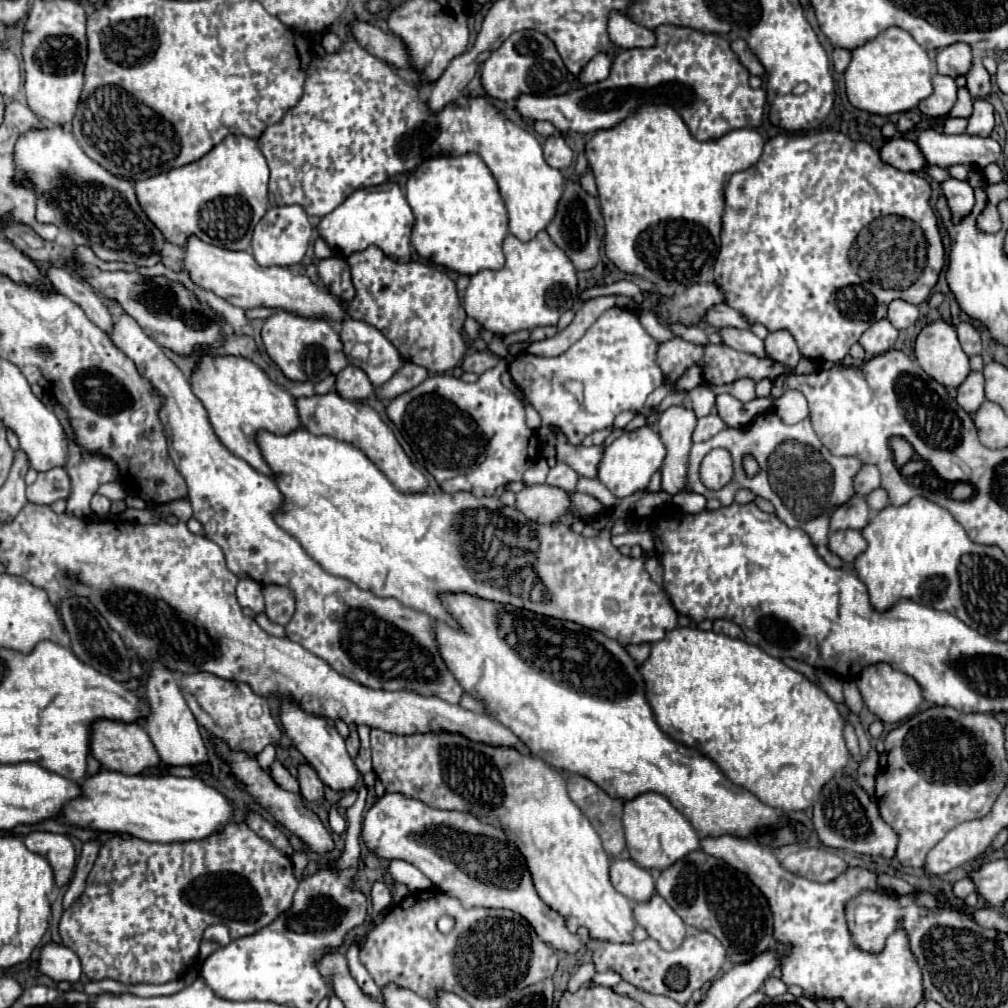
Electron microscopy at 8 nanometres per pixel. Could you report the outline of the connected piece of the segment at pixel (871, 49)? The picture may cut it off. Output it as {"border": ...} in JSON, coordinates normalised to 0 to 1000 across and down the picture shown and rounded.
{"border":[[[882,27],[868,39],[844,51],[844,63],[838,68],[838,86],[842,84],[842,100],[846,106],[866,114],[896,112],[926,92],[924,76],[928,74],[928,63],[920,57],[920,51],[896,29]]]}

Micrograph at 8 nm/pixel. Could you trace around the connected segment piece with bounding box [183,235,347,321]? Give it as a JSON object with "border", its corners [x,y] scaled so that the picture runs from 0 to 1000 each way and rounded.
{"border":[[[189,233],[184,243],[182,263],[189,279],[213,293],[221,295],[233,305],[251,307],[251,305],[275,305],[301,314],[328,314],[332,318],[342,316],[340,301],[334,295],[328,295],[324,287],[316,287],[307,275],[291,273],[285,265],[259,265],[245,249],[227,249],[215,243],[207,243],[197,235]]]}

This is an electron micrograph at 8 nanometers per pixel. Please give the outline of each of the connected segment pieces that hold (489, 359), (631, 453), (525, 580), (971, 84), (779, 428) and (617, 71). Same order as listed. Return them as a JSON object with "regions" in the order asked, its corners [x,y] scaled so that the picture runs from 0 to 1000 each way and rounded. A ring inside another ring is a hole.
{"regions":[[[[467,348],[467,350],[463,350],[463,354],[459,356],[457,364],[459,364],[459,368],[467,368],[467,370],[477,372],[477,370],[481,370],[483,366],[489,366],[493,360],[495,360],[495,354],[491,354],[491,352],[485,350],[485,348]]],[[[636,424],[630,428],[622,428],[616,434],[612,434],[606,441],[598,445],[598,453],[592,463],[592,475],[614,495],[634,487],[642,485],[646,471],[656,465],[660,453],[660,445],[656,439],[656,434],[646,424]]],[[[301,424],[287,432],[257,428],[255,441],[281,491],[281,499],[273,511],[275,521],[291,531],[324,568],[344,572],[358,584],[366,584],[376,592],[392,592],[400,596],[400,600],[408,600],[408,604],[420,604],[420,608],[430,614],[451,620],[449,612],[439,604],[436,590],[443,586],[463,586],[467,590],[505,598],[535,610],[570,616],[582,624],[596,626],[616,640],[648,638],[672,622],[674,608],[668,604],[656,582],[646,576],[644,568],[638,564],[638,555],[634,553],[634,557],[628,557],[606,541],[606,521],[602,521],[592,533],[580,535],[557,517],[547,521],[529,519],[511,503],[499,501],[493,493],[475,495],[461,487],[449,491],[400,491],[392,487],[388,477],[358,445],[328,434],[314,434]]],[[[965,57],[965,64],[957,76],[959,76],[959,88],[965,96],[979,96],[979,92],[983,90],[983,76],[975,66],[973,57]]],[[[761,408],[749,414],[749,418],[743,422],[743,426],[725,426],[719,424],[713,428],[709,434],[697,439],[688,439],[684,447],[684,457],[682,457],[682,475],[684,483],[689,489],[699,491],[701,495],[711,493],[717,501],[727,499],[727,491],[733,485],[743,485],[753,493],[759,493],[761,497],[767,499],[769,511],[781,521],[781,523],[791,523],[791,525],[801,525],[805,529],[805,537],[809,537],[809,543],[813,551],[820,557],[824,563],[836,563],[838,559],[822,547],[820,535],[822,535],[822,513],[824,509],[838,501],[846,491],[846,473],[854,465],[854,457],[850,453],[828,453],[818,445],[818,441],[809,434],[809,428],[805,426],[805,418],[797,416],[789,422],[779,422],[769,408]],[[709,443],[717,443],[725,449],[727,453],[727,475],[721,479],[717,485],[701,485],[695,475],[693,475],[693,457]],[[737,451],[747,451],[755,467],[749,473],[739,473],[735,455]]],[[[658,25],[652,29],[652,43],[644,49],[620,49],[614,51],[608,59],[606,74],[600,80],[590,84],[580,84],[576,88],[564,90],[551,96],[513,96],[513,110],[521,118],[539,118],[549,122],[555,130],[572,130],[572,132],[590,132],[594,128],[608,128],[620,116],[630,112],[636,104],[664,104],[668,106],[684,126],[686,134],[693,140],[707,140],[717,136],[727,128],[751,128],[757,124],[759,112],[759,90],[745,88],[743,70],[733,63],[733,57],[725,51],[723,41],[713,35],[697,35],[680,27]]]]}

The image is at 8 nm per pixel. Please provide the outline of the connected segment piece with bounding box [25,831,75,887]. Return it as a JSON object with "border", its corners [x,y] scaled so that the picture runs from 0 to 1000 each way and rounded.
{"border":[[[33,824],[25,830],[29,844],[43,848],[55,866],[55,880],[63,880],[70,874],[74,862],[74,841],[64,827]]]}

